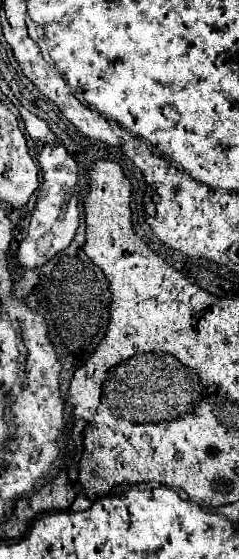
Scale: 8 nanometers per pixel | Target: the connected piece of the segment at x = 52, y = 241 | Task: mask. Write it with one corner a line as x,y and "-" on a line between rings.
21,105
17,109
19,109
21,119
25,123
25,131
35,145
35,155
37,155
37,161
39,161
39,167
41,167
41,177
43,177
41,185
39,185
35,211
31,213
31,223
29,223
27,237
19,243
19,251
17,251
19,265
25,267
25,269
35,269
35,267
43,265
47,259
53,259
59,251
67,249
69,243
73,241
75,229
79,225
77,163
67,153
63,143
51,133
51,129
47,127
45,121
35,117
27,109
23,109

